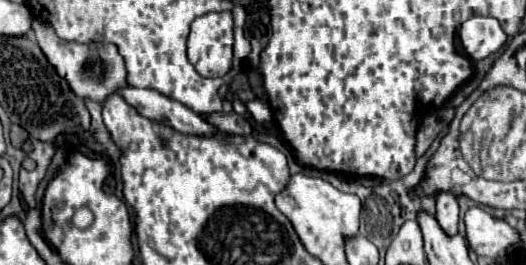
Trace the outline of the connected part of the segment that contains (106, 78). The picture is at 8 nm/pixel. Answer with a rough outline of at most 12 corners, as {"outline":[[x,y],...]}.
{"outline":[[43,20],[33,34],[79,98],[129,86],[115,44],[65,42]]}

